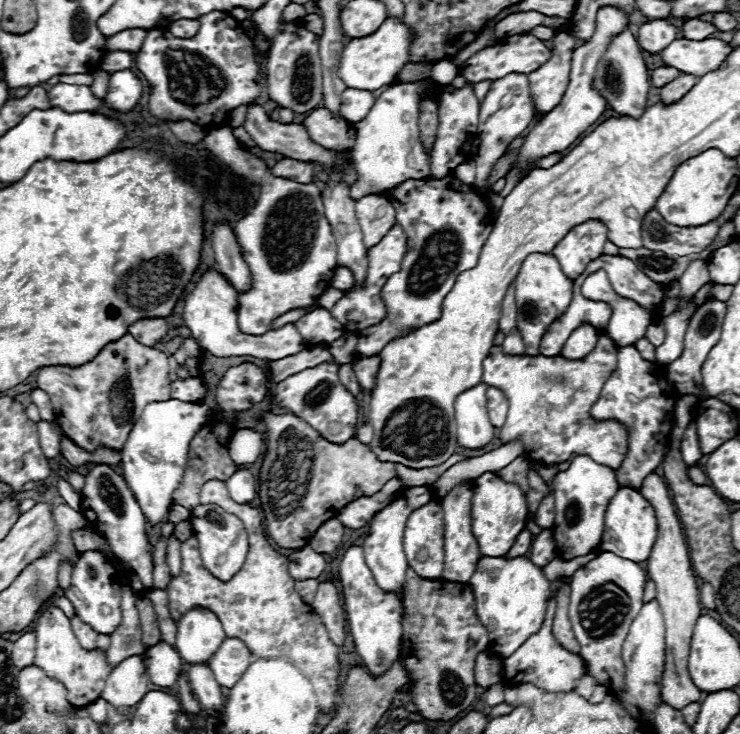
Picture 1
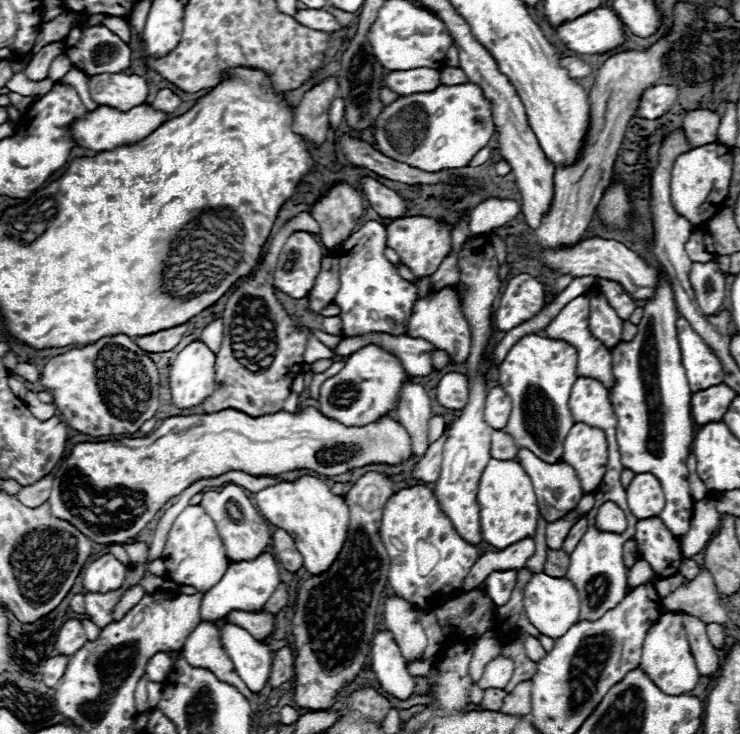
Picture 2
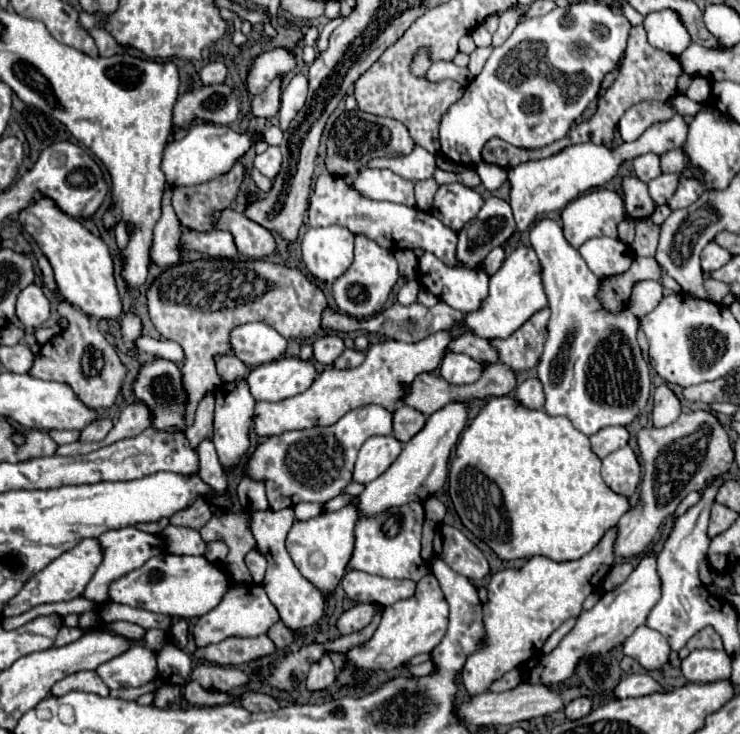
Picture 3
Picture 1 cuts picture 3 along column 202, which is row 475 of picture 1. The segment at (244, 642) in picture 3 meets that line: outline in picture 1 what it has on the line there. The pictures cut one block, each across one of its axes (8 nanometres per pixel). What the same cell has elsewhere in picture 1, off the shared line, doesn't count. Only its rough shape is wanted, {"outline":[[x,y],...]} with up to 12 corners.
{"outline":[[662,476],[640,488],[658,520],[646,562],[666,628],[662,700],[698,702],[688,674],[702,612],[682,526]]}

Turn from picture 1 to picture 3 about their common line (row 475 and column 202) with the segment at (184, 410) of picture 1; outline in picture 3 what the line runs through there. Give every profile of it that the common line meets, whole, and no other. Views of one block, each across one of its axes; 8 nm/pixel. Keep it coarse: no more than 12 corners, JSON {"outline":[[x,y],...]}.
{"outline":[[202,122],[164,148],[170,188],[226,174],[258,140]]}

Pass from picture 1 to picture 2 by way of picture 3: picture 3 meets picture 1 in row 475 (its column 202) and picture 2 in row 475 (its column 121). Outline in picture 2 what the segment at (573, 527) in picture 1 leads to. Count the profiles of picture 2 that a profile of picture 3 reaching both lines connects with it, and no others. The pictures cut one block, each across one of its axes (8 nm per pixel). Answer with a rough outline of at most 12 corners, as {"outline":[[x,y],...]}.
{"outline":[[576,422],[562,460],[576,470],[584,492],[606,472],[604,432]]}

